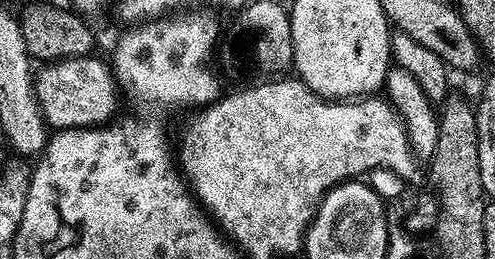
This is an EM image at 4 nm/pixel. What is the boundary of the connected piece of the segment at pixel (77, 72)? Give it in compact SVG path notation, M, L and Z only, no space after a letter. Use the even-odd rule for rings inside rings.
M96 55L72 57L69 61L54 61L43 66L35 74L36 97L45 122L53 130L91 129L111 122L116 113L116 89L118 82L113 70L108 69Z

